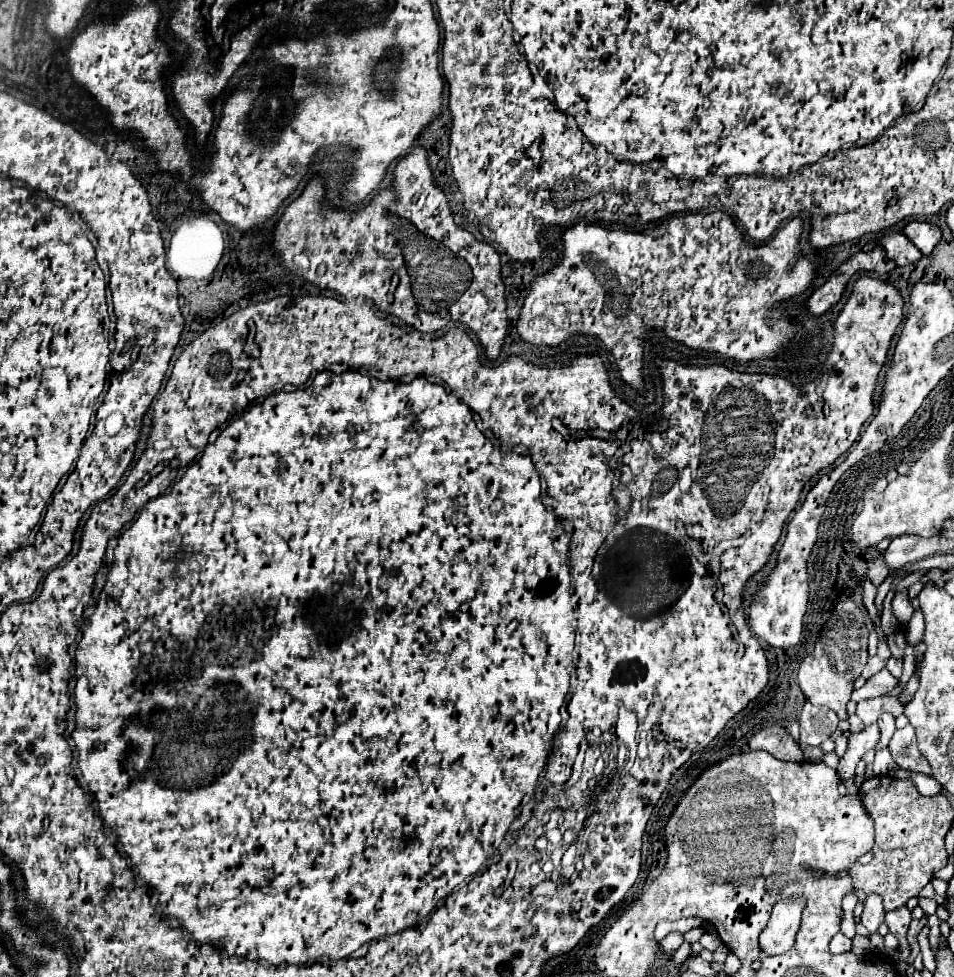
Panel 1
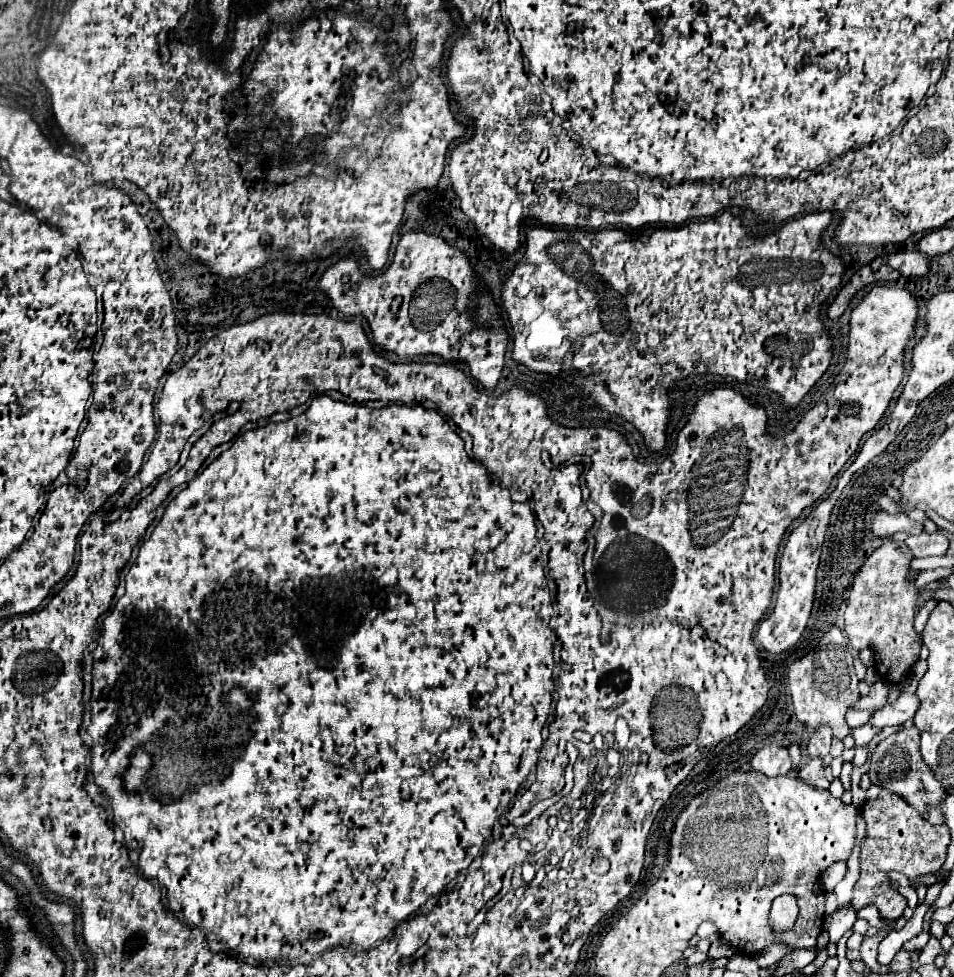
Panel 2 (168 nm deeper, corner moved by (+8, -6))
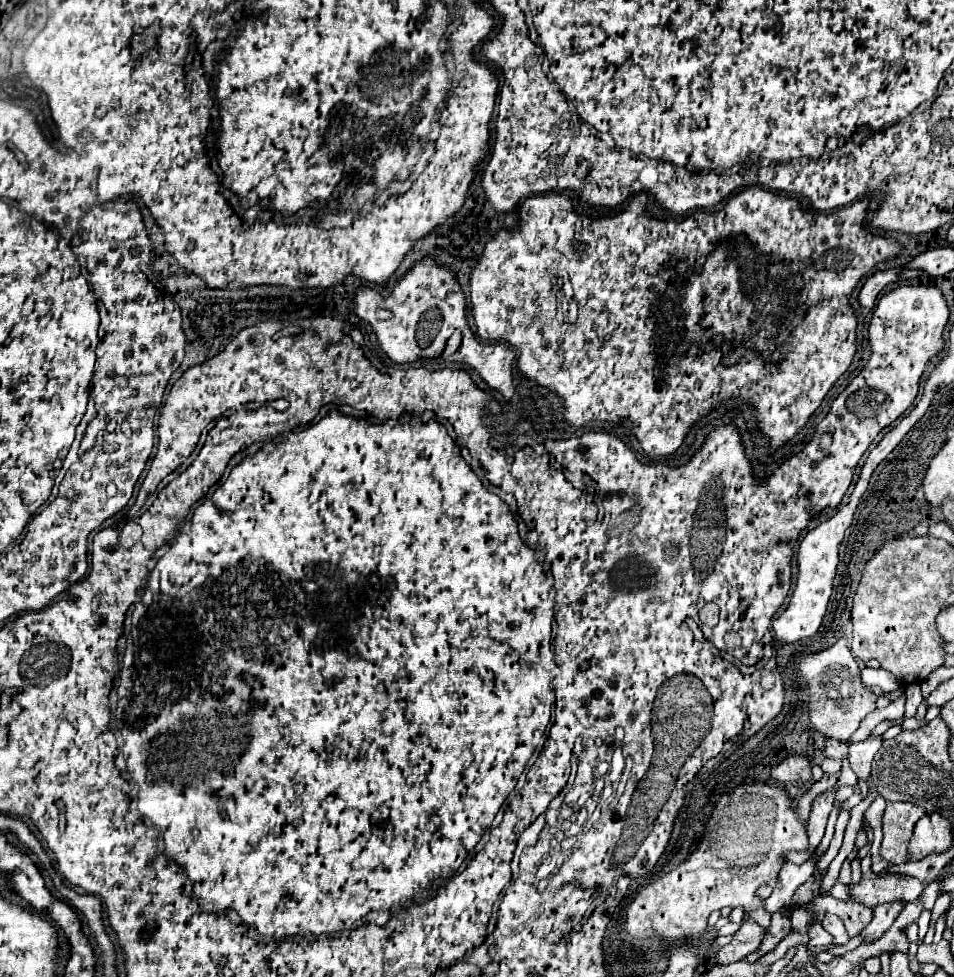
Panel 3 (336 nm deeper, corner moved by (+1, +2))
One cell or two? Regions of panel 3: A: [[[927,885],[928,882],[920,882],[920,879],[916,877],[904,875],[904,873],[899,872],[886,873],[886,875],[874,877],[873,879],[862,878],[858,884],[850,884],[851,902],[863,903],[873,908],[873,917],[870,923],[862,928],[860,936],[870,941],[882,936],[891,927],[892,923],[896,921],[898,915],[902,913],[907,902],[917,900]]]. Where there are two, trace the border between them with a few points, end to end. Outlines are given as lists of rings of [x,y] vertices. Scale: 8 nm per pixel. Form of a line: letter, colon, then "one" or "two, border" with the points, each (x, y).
A: two, border (906, 902), (896, 899), (882, 902), (872, 907)

